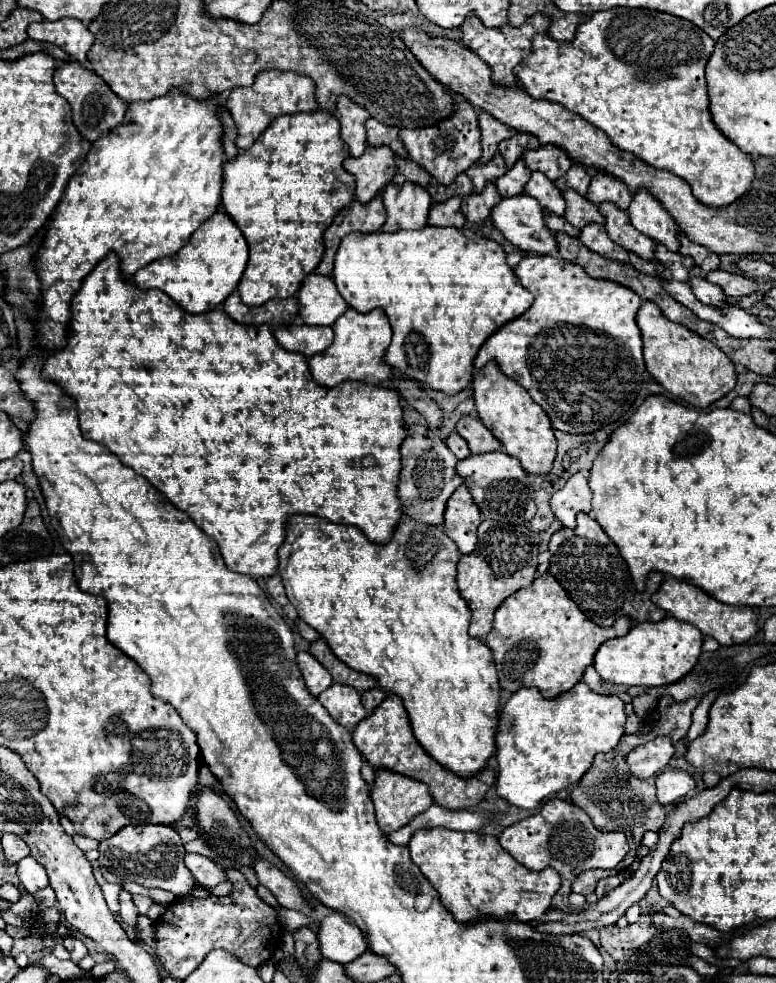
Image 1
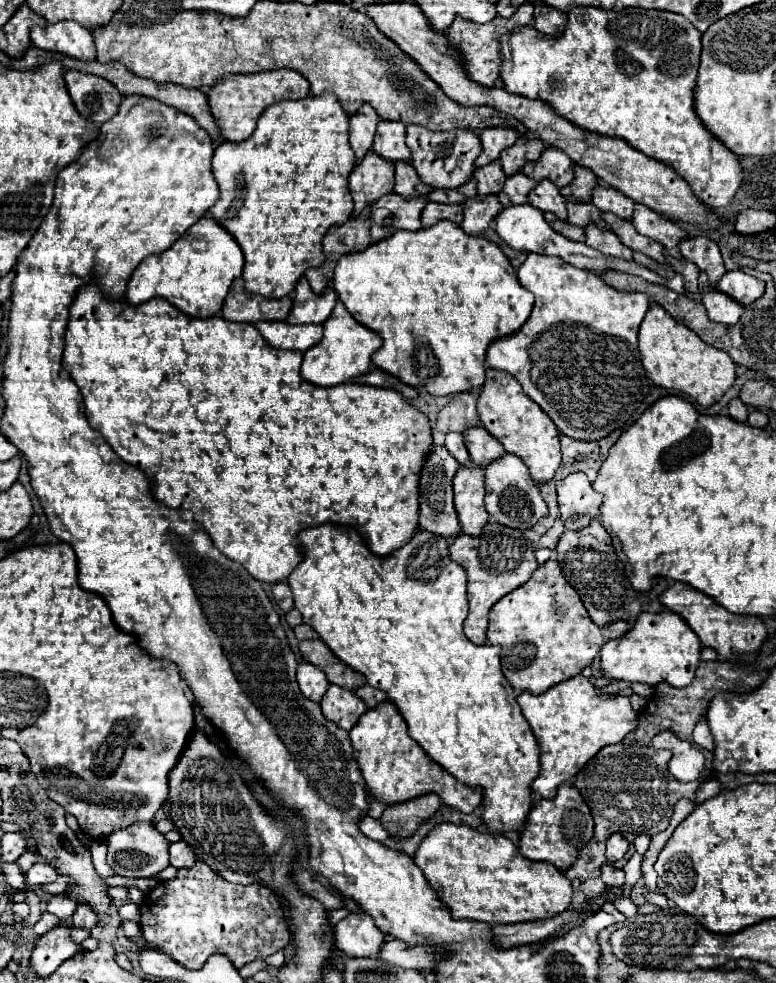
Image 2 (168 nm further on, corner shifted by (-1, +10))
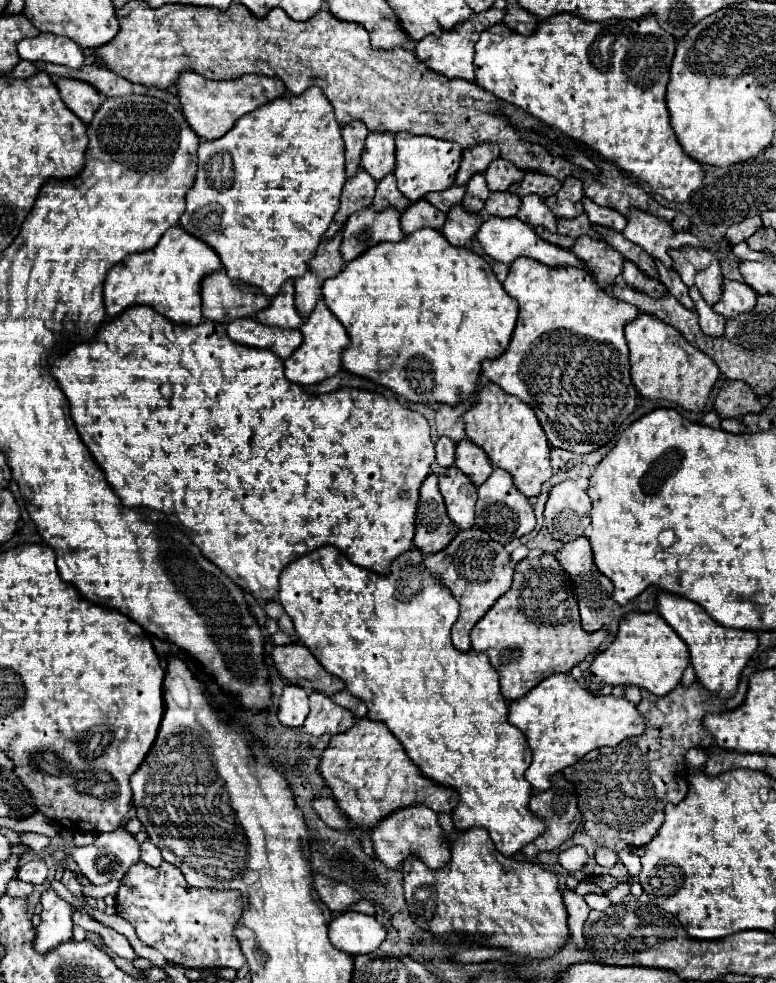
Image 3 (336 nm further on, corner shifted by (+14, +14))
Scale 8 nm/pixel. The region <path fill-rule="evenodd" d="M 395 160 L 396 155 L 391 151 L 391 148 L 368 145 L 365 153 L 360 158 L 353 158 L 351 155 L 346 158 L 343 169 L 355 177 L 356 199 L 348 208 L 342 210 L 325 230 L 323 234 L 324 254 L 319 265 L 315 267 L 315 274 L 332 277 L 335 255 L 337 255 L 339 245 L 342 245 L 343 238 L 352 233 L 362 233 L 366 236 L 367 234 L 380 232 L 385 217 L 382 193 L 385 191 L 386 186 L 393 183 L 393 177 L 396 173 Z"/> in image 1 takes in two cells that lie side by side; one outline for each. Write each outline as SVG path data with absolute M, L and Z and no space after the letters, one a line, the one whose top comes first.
M368 146L360 158L348 156L343 169L355 177L356 199L370 202L382 195L385 187L393 183L396 173L396 155L386 146Z
M382 195L360 203L354 199L352 204L342 210L323 234L324 254L319 265L315 267L315 274L332 277L335 255L342 245L343 238L352 233L367 234L380 232L385 217Z

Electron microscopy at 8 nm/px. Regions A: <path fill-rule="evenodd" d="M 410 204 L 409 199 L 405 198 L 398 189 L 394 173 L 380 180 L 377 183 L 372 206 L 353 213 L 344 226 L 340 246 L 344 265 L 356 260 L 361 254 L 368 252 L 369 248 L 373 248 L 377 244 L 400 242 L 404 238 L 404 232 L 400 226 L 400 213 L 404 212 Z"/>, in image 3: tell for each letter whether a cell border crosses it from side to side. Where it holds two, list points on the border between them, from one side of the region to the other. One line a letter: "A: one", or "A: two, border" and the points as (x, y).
A: two, border (372, 204), (376, 210), (383, 210), (391, 206), (400, 212)

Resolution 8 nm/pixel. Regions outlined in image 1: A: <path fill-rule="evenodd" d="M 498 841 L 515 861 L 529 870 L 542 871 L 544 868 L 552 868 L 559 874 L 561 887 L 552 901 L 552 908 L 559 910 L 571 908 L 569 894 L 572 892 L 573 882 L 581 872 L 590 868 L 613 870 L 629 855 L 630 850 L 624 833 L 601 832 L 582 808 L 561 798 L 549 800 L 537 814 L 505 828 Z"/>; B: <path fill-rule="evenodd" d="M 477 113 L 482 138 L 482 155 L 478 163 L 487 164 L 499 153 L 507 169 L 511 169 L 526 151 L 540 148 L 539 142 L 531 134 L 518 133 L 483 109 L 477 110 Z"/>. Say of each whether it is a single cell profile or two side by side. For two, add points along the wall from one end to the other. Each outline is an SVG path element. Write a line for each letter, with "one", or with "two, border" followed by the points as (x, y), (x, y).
A: one
B: two, border (517, 132), (513, 137), (509, 137), (497, 145), (498, 152)

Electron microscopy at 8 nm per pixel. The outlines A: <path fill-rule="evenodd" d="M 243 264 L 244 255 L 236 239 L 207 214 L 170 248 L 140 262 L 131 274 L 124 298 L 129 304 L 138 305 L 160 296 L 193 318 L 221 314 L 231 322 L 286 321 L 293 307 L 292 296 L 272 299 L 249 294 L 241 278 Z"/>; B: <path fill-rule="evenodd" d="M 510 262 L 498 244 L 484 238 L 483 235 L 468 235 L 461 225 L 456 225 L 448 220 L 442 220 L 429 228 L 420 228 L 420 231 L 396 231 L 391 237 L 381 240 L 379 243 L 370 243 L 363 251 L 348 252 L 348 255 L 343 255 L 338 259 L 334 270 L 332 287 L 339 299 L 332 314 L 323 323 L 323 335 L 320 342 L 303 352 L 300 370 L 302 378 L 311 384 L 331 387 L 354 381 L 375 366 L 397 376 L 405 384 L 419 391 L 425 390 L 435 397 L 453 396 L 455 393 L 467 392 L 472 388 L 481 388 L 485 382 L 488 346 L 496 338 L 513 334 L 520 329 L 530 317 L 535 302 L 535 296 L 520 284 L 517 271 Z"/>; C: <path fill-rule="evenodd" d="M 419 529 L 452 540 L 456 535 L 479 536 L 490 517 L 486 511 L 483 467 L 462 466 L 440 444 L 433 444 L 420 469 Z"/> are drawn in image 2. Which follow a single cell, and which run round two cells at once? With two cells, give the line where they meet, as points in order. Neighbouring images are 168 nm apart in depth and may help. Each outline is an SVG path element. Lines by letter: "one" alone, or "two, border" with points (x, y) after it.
A: two, border (240, 277), (236, 277), (229, 285), (220, 313)
B: two, border (338, 299), (357, 321), (379, 335), (381, 344), (371, 356), (374, 365)
C: two, border (460, 464), (452, 480), (452, 501), (461, 532)

